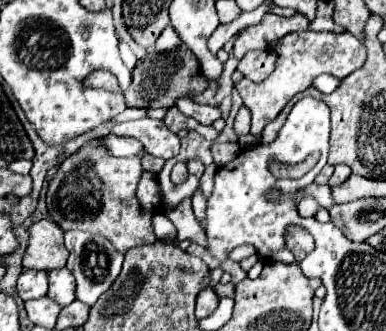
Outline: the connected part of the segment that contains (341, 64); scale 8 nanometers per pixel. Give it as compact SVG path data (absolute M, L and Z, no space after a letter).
M299 30L299 32L291 32L283 38L279 38L273 50L277 52L277 68L273 70L273 74L267 80L263 80L261 84L255 84L247 78L241 78L235 84L239 96L243 98L243 106L249 108L249 112L253 116L251 134L255 134L255 136L261 136L261 130L265 128L265 124L275 120L277 114L283 110L283 106L295 94L307 90L315 76L327 72L335 78L345 78L353 70L361 68L365 62L365 56L367 56L365 44L347 32L337 34L337 32Z

